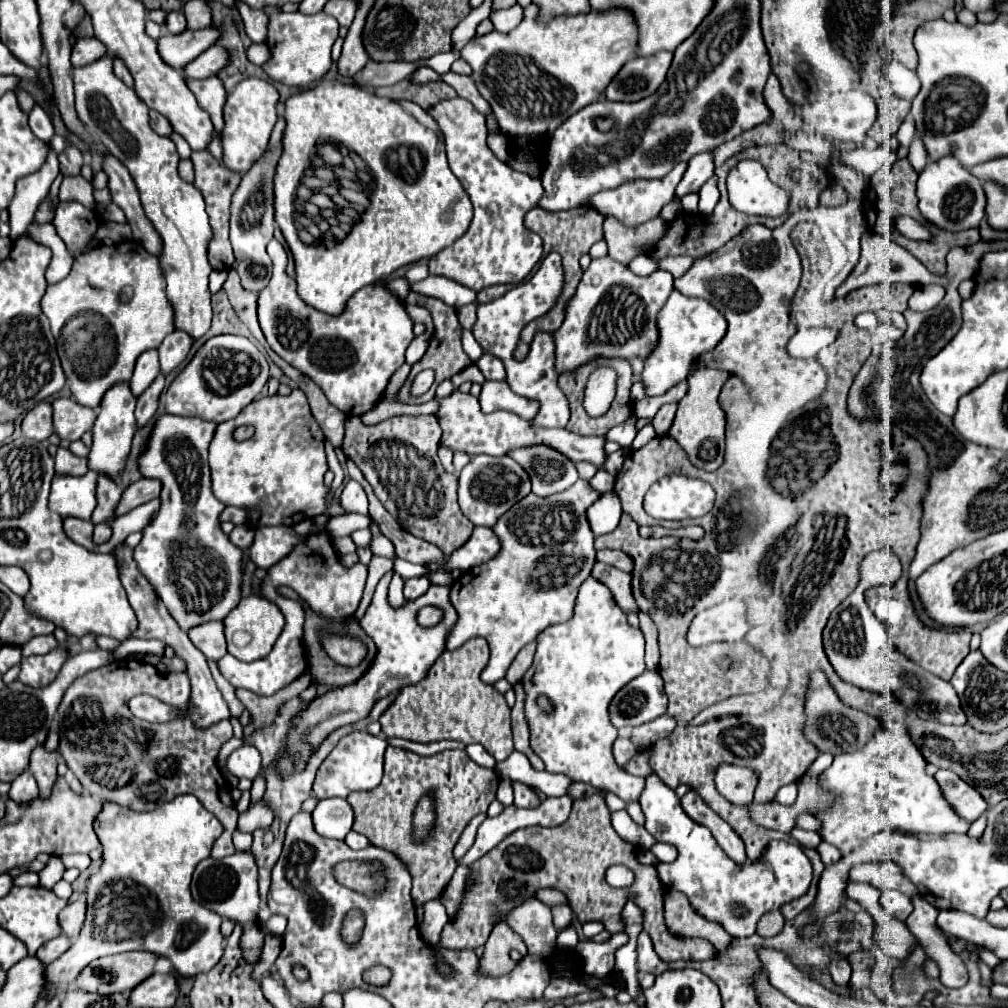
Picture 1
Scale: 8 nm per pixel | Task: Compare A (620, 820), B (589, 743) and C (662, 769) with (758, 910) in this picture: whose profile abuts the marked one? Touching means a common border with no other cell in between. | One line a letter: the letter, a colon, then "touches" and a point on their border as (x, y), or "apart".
A: touches (650, 833)
B: touches (642, 790)
C: touches (663, 781)

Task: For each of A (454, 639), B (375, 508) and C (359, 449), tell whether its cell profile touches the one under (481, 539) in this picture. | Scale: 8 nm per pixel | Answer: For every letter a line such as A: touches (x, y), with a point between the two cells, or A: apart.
A: touches (494, 556)
B: touches (435, 562)
C: touches (461, 545)

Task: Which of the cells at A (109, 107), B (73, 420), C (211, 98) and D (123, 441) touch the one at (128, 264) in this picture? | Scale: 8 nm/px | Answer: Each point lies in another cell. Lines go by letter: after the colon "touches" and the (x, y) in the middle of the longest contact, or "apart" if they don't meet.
A: touches (165, 291)
B: touches (82, 404)
C: apart
D: touches (107, 391)

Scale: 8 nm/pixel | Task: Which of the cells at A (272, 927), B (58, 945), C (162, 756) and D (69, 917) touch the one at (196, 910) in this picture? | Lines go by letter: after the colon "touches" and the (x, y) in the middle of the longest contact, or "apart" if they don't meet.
A: apart
B: touches (60, 955)
C: touches (171, 801)
D: touches (83, 919)

